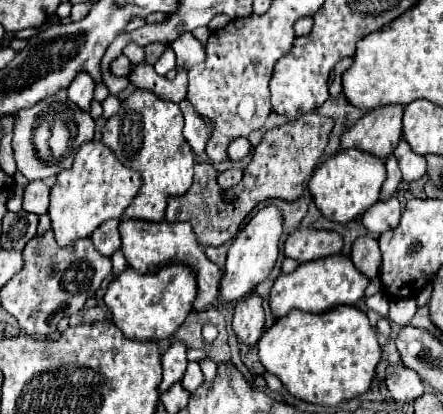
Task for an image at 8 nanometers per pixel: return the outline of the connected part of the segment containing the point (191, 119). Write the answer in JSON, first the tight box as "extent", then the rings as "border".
{"extent":[179,99,211,155],"border":[[[187,99],[181,101],[179,107],[181,107],[183,117],[185,117],[185,131],[183,131],[183,135],[189,141],[193,153],[195,155],[203,155],[207,139],[211,135],[211,125],[199,119],[199,113],[191,107],[191,103],[187,103]]]}

